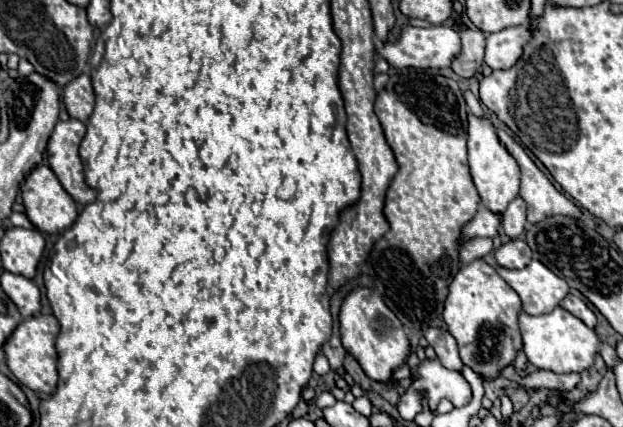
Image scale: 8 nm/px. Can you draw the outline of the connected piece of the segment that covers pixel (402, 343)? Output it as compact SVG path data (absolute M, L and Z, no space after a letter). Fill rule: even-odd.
M353 287L343 299L339 311L343 347L359 361L363 371L375 381L389 381L391 371L405 363L409 355L409 339L397 315L383 303L383 299L367 287Z

